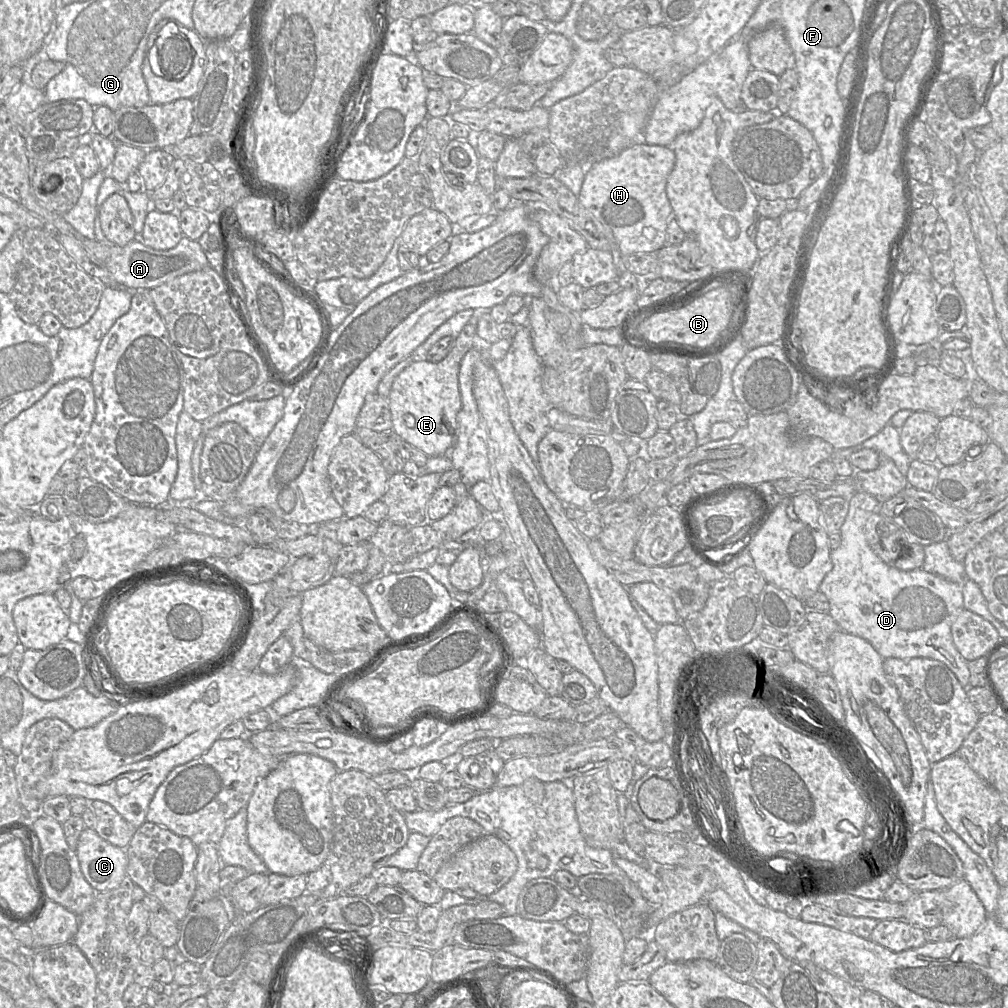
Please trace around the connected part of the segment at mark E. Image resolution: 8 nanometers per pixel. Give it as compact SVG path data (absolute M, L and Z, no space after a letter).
M467 323L455 338L449 354L440 362L418 358L394 380L388 396L393 428L405 442L428 457L448 455L457 440L457 414L462 407L458 373L461 360L472 348L481 345L476 325Z

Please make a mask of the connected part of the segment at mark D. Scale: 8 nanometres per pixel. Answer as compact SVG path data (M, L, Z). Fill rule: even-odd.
M864 491L856 492L849 500L849 510L847 516L842 526L839 529L841 535L841 543L838 548L831 551L830 556L832 561L832 568L825 575L825 577L823 578L819 586L819 591L823 592L829 601L828 613L836 621L836 623L838 624L841 630L850 634L857 635L867 640L875 648L875 650L881 655L883 659L887 659L887 658L910 659L914 657L925 657L925 658L930 658L930 659L940 661L944 663L953 672L960 685L963 688L967 689L968 687L970 687L969 686L970 672L967 665L968 661L966 661L961 656L961 654L955 647L951 635L951 625L953 621L958 616L958 614L963 609L965 609L964 602L963 602L963 584L951 582L941 576L929 573L923 569L905 571L885 563L872 550L865 536L865 523L873 513L879 512L879 507L881 503L882 502L880 502L875 496Z

